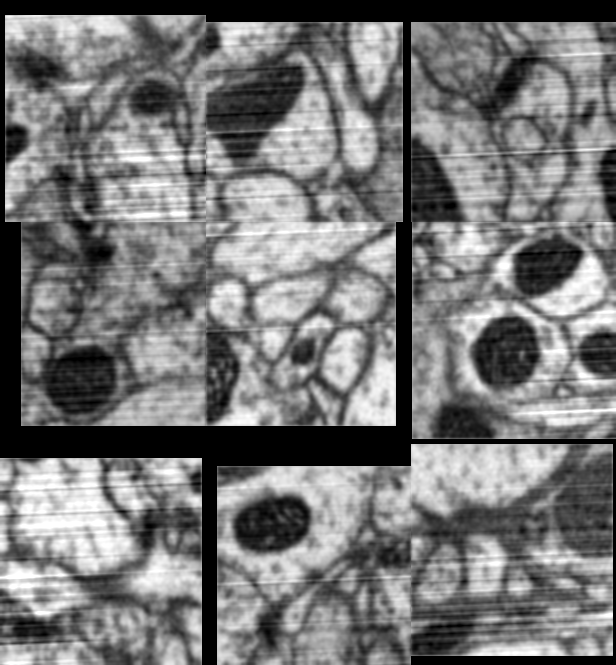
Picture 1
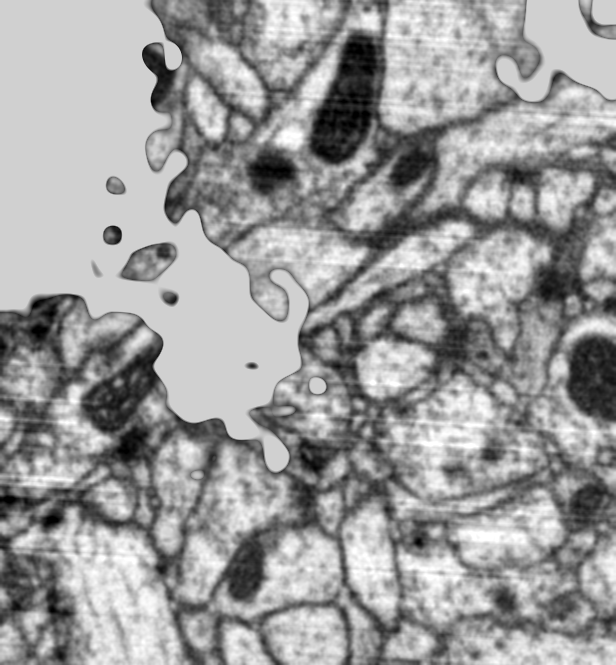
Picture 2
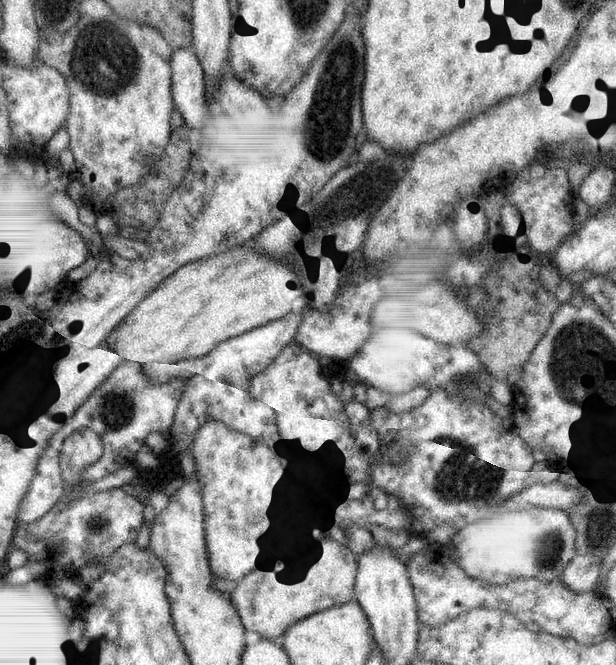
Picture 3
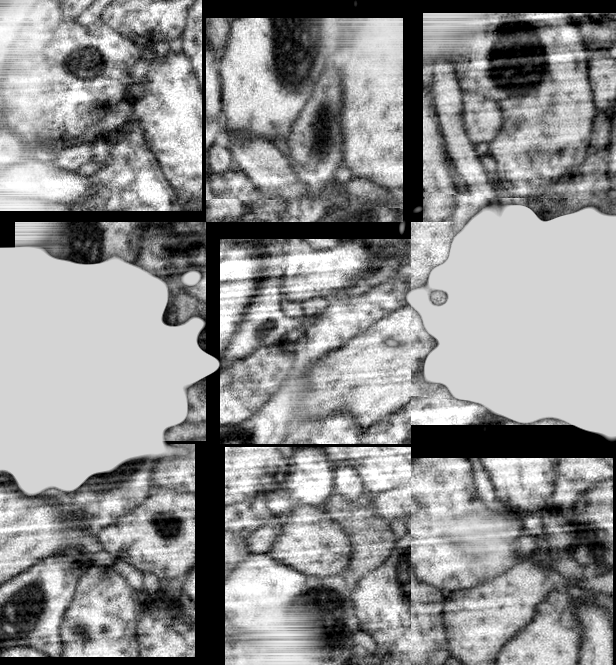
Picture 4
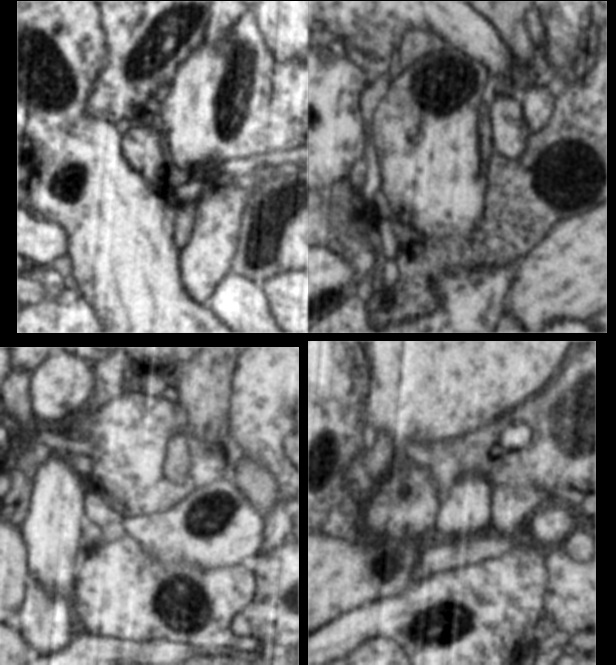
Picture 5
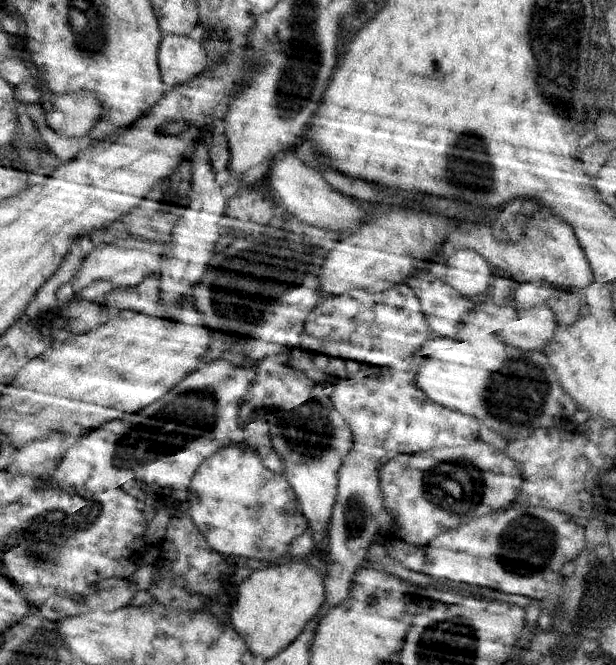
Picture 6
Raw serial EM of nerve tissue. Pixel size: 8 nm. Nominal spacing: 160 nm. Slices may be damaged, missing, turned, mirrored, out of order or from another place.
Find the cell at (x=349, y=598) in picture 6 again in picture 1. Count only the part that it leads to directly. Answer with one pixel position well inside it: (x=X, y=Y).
(x=259, y=202)

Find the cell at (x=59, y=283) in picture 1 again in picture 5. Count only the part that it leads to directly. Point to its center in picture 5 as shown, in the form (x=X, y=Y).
(x=537, y=103)

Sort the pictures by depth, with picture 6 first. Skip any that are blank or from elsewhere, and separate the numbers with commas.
6, 4, 3, 2, 5, 1

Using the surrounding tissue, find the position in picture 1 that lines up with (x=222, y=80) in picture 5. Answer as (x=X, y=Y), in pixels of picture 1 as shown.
(x=615, y=211)

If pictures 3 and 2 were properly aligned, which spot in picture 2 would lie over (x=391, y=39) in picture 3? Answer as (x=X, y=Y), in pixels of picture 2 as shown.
(x=405, y=43)

